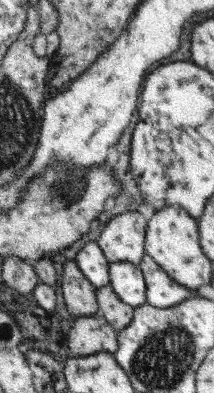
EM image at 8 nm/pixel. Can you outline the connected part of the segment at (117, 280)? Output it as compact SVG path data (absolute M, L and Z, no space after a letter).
M109 262L110 285L114 293L134 309L146 303L146 285L139 265Z

